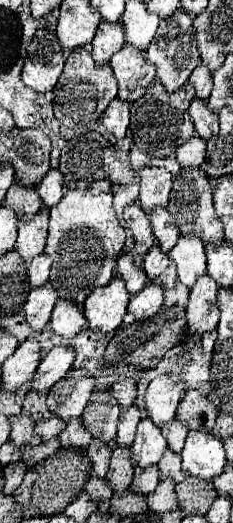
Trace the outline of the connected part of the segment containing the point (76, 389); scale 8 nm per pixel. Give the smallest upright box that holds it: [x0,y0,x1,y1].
[46,371,94,421]

